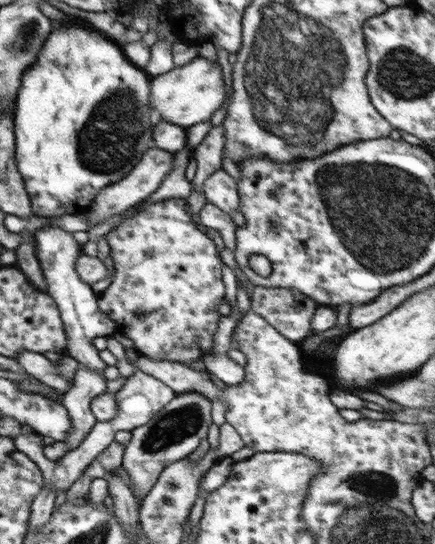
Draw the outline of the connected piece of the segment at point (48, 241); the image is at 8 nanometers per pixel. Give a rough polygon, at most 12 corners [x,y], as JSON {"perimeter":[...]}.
{"perimeter":[[53,223],[33,236],[47,291],[67,330],[64,354],[89,370],[117,323],[81,281],[82,245]]}

